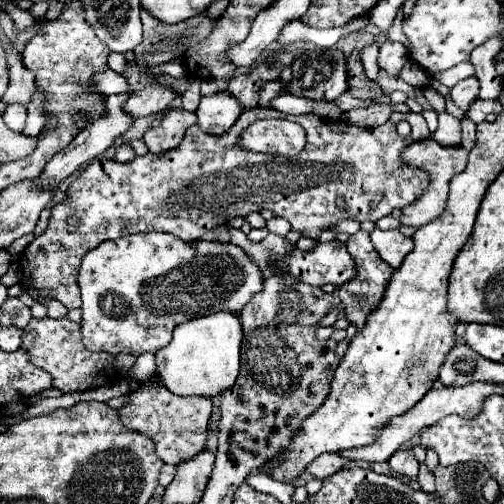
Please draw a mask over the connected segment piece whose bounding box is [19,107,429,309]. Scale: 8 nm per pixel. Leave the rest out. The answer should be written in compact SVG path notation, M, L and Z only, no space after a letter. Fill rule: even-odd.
M253 109L245 111L241 119L231 127L231 131L223 135L209 135L203 133L197 125L189 127L187 137L181 141L179 147L165 151L165 153L149 153L143 157L135 157L133 163L117 163L107 159L95 159L89 163L87 169L79 173L79 177L69 185L67 199L63 203L57 203L51 209L51 219L43 235L35 237L25 251L19 257L21 263L21 287L37 299L41 297L55 297L59 299L67 309L81 307L81 295L77 287L77 271L81 265L81 259L95 249L99 243L107 239L125 237L131 233L171 233L183 241L197 241L201 239L209 229L225 225L225 221L231 221L233 217L245 217L251 211L271 209L275 217L283 217L289 221L291 229L297 233L303 233L305 237L317 239L321 231L337 225L343 219L357 219L357 221L377 221L385 215L391 215L395 207L403 209L411 203L415 203L425 187L429 187L429 175L419 169L403 163L401 153L411 143L411 139L399 137L395 131L395 123L387 121L375 129L363 129L349 125L345 121L329 121L329 119L317 119L317 115L285 115L275 109ZM259 119L289 119L303 125L307 133L305 149L291 159L277 157L277 155L265 155L255 151L245 151L239 145L239 137L245 131L245 123L253 123ZM381 195L377 207L371 207L375 197ZM337 197L343 197L347 203L347 209L337 207Z

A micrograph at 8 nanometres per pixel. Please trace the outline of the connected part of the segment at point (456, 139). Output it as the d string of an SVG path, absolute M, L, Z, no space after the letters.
M439 113L439 129L431 135L443 147L461 145L461 121L451 113Z

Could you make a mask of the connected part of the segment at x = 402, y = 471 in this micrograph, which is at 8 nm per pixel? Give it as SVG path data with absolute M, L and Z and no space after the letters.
M407 449L393 453L387 463L389 463L393 475L407 477L407 479L417 479L417 475L419 475L419 461Z

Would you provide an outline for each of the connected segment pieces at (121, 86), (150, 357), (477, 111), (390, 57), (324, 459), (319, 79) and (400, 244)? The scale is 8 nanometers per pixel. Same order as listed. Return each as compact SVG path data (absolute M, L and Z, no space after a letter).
M105 69L105 71L97 71L93 77L93 85L97 91L101 91L103 95L111 95L111 93L121 93L125 91L127 83L123 81L123 75L115 73L113 69Z
M153 353L139 355L131 369L131 377L135 377L137 381L143 381L143 379L151 377L153 373L155 373L155 355Z
M475 101L473 103L473 107L471 107L471 111L469 111L469 117L473 119L473 121L477 121L477 117L481 117L481 115L487 115L487 113L499 113L501 111L501 105L497 103L497 101Z
M385 41L379 49L379 67L389 75L389 77L399 77L399 71L403 65L409 61L409 53L405 51L403 43L397 41Z
M323 453L311 463L311 467L307 467L307 471L317 479L325 479L325 477L341 471L347 463L351 463L351 461L339 453Z
M315 51L313 57L301 55L293 61L293 79L289 91L311 99L337 99L349 87L347 61L341 51Z
M375 229L371 233L371 241L373 241L373 247L379 253L379 257L385 263L389 263L393 269L399 269L399 265L407 257L407 253L411 253L411 249L413 249L413 239L405 237L401 231Z

